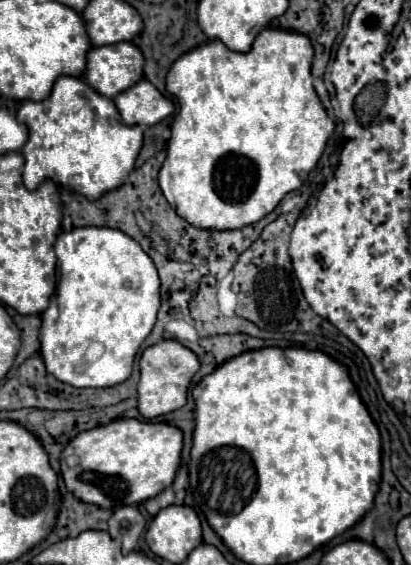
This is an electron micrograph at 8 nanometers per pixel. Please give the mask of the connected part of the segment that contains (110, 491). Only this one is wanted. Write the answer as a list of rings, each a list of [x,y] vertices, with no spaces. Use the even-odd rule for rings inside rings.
[[[115,419],[107,425],[99,425],[85,433],[79,433],[61,453],[61,475],[67,489],[81,501],[93,503],[99,507],[115,509],[119,505],[137,505],[155,495],[163,489],[171,487],[179,469],[179,455],[183,447],[183,433],[181,429],[167,425],[167,423],[147,423],[139,419]],[[67,457],[75,457],[75,465],[67,465]]]

